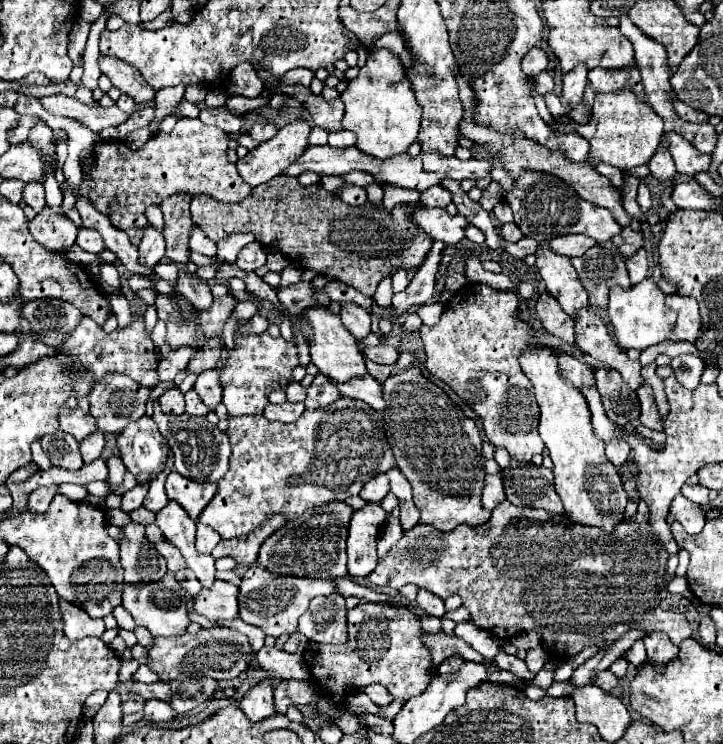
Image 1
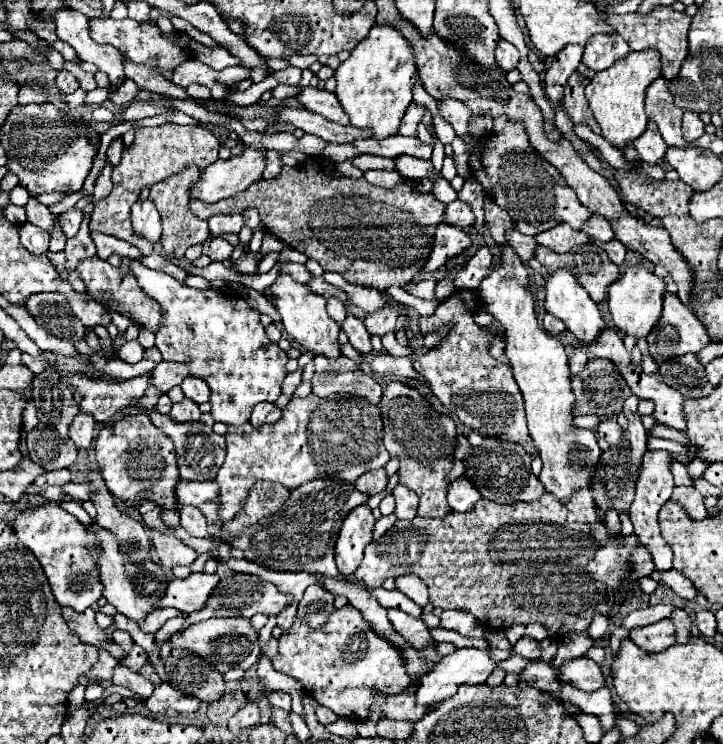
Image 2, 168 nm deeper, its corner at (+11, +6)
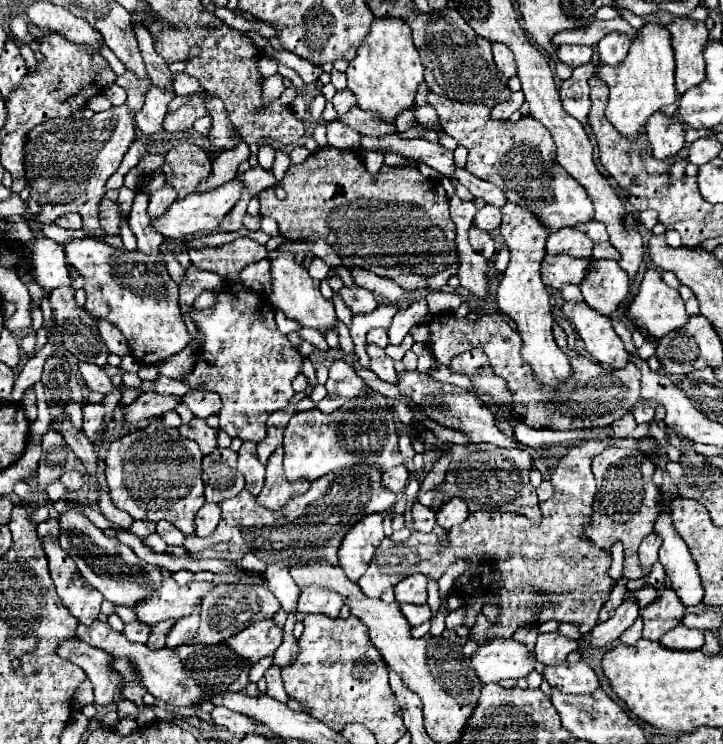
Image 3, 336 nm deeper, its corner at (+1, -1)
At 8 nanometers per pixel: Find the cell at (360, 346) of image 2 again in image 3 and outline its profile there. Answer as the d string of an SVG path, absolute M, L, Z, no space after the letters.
M368 344L366 352L370 356L370 370L376 372L382 380L396 384L398 378L396 378L396 370L394 370L394 360L380 346L374 346L374 344Z

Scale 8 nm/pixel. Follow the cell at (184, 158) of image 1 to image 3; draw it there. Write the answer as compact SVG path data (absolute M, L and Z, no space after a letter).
M103 198L100 203L98 216L100 216L100 226L102 226L102 230L104 230L108 236L118 236L118 234L120 234L120 222L124 220L124 218L122 218L122 212L120 212L120 204L108 198Z

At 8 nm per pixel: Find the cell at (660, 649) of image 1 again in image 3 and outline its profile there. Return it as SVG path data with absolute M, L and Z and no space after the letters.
M680 624L668 630L658 642L670 650L700 650L704 644L704 636L702 630L692 630Z

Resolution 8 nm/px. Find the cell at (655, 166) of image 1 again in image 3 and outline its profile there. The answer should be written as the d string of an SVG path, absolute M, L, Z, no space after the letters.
M656 112L646 124L646 136L652 144L652 156L656 160L666 160L676 156L684 146L684 132L678 122L668 120L662 112Z

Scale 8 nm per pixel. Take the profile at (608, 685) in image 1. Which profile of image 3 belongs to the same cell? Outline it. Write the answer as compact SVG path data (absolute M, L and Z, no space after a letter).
M584 660L576 664L562 662L554 666L546 666L542 676L550 682L550 686L566 694L592 694L598 688L602 688L596 672Z

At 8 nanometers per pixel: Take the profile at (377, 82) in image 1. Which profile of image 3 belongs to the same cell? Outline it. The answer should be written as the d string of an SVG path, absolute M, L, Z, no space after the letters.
M376 18L370 26L370 34L358 48L356 58L350 62L346 76L348 88L356 96L358 106L366 112L378 114L384 122L394 124L400 112L412 110L416 90L424 82L424 66L412 42L408 24L402 24L402 20Z

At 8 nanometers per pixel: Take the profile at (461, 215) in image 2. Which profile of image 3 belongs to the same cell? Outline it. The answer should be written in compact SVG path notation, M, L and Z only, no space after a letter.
M486 204L482 210L476 212L476 216L474 216L474 226L480 228L480 230L484 230L484 232L492 232L494 228L498 228L500 220L502 220L500 208Z

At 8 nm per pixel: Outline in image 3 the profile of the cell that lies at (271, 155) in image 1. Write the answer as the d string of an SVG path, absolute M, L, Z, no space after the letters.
M234 176L232 180L228 180L226 184L208 190L208 192L192 192L190 196L176 200L166 216L162 216L162 220L152 222L154 228L168 240L182 240L186 234L204 234L204 232L212 232L218 228L218 224L222 222L222 218L234 208L234 204L240 200L244 192L244 180L240 180L238 176Z

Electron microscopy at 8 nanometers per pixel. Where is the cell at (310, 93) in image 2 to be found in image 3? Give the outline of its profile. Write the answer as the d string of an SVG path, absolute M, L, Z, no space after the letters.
M352 106L344 116L338 118L344 126L360 132L362 136L386 136L396 132L394 124L382 124L382 120L374 120L374 116L366 116L358 106Z

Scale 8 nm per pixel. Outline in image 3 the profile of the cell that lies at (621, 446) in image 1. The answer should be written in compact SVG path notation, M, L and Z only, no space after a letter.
M626 414L622 420L616 420L616 422L612 424L614 436L618 436L618 438L626 438L626 436L630 436L630 434L634 432L634 428L636 428L636 422L634 422L632 414Z

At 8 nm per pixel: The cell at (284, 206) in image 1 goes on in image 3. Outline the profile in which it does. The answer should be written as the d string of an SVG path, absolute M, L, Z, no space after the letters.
M322 148L308 156L302 164L292 164L286 170L286 200L270 198L270 204L268 200L262 200L260 212L262 216L270 216L278 222L284 240L326 240L348 270L370 270L378 276L392 278L404 290L442 290L458 268L458 256L454 250L454 222L450 220L448 198L440 180L424 178L418 170L388 166L382 166L376 180L366 172L364 162L354 150Z

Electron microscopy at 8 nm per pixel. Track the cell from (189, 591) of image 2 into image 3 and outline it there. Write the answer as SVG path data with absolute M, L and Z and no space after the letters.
M164 578L158 596L136 608L138 620L152 626L162 620L178 620L182 616L190 616L192 610L204 600L204 596L214 590L214 586L214 582L190 582L180 586L174 578Z

